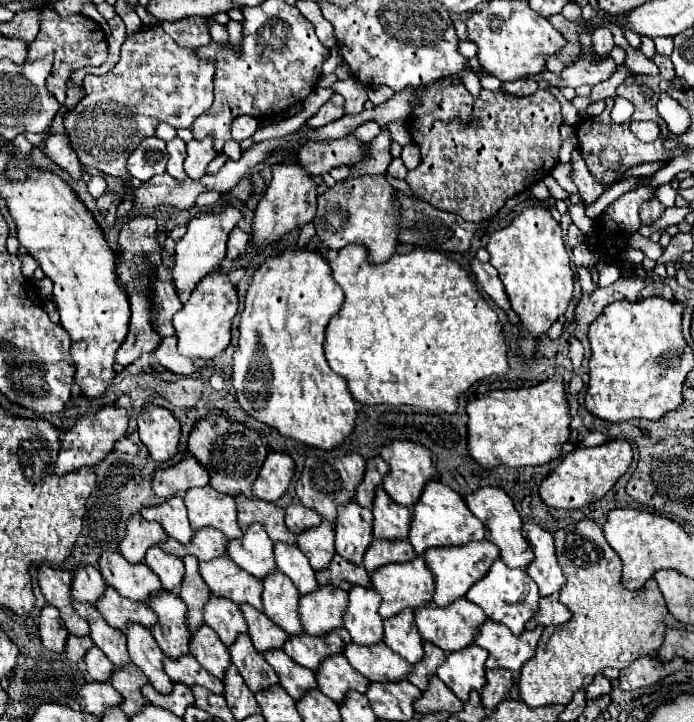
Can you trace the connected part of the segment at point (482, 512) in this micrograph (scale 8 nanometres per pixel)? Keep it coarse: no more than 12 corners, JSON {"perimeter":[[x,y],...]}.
{"perimeter":[[493,486],[465,498],[509,568],[535,554],[513,500]]}

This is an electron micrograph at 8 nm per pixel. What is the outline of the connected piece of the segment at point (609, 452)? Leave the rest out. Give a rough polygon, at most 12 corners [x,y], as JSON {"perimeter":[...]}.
{"perimeter":[[627,440],[577,448],[541,482],[549,508],[583,508],[627,472]]}

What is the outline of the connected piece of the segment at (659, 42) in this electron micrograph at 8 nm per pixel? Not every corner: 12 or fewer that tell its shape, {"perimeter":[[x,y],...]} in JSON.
{"perimeter":[[673,38],[654,39],[656,52],[670,56],[674,50]]}

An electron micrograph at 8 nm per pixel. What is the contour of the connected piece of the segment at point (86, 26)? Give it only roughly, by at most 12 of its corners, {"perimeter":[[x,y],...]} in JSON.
{"perimeter":[[41,10],[29,58],[55,56],[49,92],[63,104],[71,72],[101,66],[107,40],[91,18]]}

